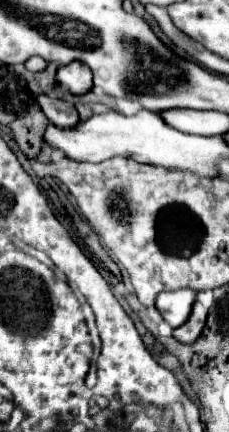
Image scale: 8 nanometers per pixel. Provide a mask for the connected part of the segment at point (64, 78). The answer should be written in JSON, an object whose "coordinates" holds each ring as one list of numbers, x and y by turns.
{"coordinates":[[71,62,67,66,61,66,57,70,57,82,75,96,87,94,93,88,91,70,89,70,89,66,81,64,81,62]]}

